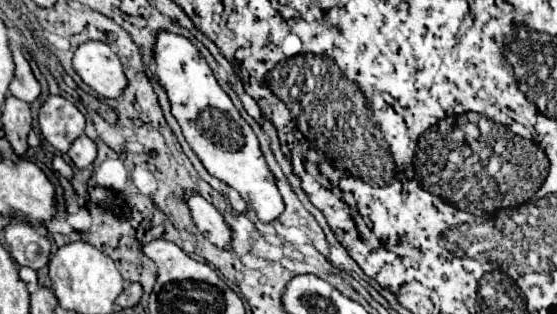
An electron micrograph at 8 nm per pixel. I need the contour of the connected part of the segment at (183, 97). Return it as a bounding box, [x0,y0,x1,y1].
[153,30,283,222]

